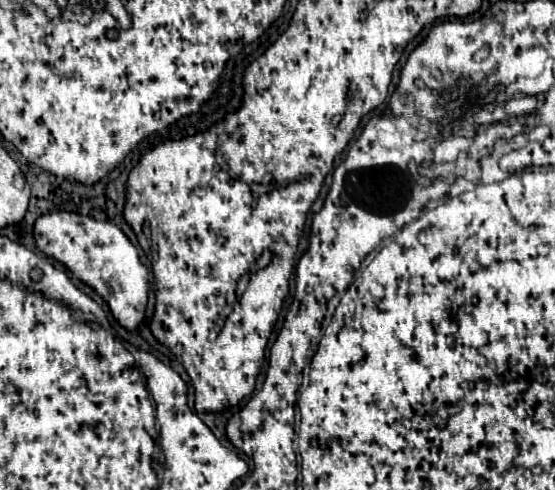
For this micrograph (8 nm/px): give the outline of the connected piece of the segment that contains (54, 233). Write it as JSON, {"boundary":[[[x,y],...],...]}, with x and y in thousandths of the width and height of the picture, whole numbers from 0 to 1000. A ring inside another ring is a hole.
{"boundary":[[[99,431],[81,435],[63,451],[59,480],[70,512],[114,537],[139,569],[168,586],[193,614],[214,663],[243,671],[258,655],[268,602],[268,553],[254,541],[247,508],[211,459],[142,435]]]}

